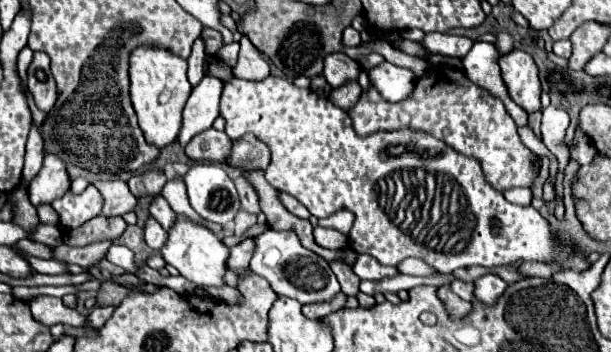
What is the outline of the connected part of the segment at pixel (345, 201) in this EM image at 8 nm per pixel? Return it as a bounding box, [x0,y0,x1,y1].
[220,75,590,273]

